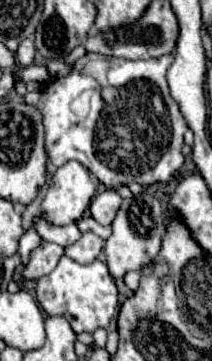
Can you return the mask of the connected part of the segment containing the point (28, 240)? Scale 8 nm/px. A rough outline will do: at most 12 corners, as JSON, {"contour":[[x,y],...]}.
{"contour":[[35,224],[25,230],[19,240],[19,254],[23,264],[29,252],[41,244]]}

